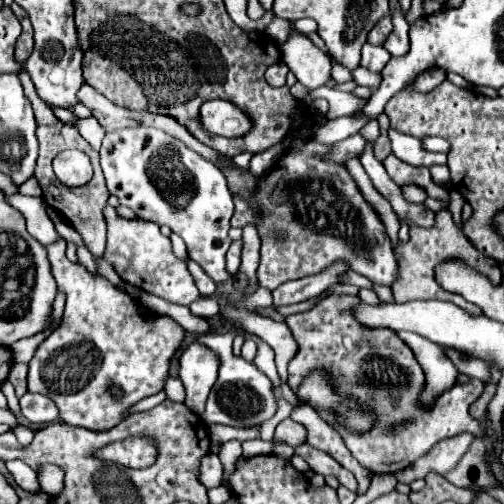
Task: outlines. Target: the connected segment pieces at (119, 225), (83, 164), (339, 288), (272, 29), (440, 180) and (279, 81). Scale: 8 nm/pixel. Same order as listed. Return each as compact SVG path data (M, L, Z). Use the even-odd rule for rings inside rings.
M105 208L105 220L107 220L107 250L103 258L115 266L115 272L125 282L183 306L189 306L193 300L199 298L197 286L193 284L187 264L173 254L171 240L159 232L159 226L155 222L145 222L141 218L135 220L121 218L115 208Z
M65 150L55 160L55 176L61 184L79 187L87 184L93 177L91 160L81 150Z
M335 284L330 286L323 294L327 296L331 296L331 294L358 294L359 288L353 285L347 284Z
M275 18L275 20L269 24L267 34L269 34L277 44L283 44L283 42L289 38L289 20Z
M433 166L433 168L431 168L431 176L433 176L435 184L441 184L441 186L449 186L449 184L451 184L449 168L447 168L447 166Z
M277 62L273 66L267 68L265 72L265 80L271 84L271 86L285 86L285 76L287 76L289 68L285 62Z

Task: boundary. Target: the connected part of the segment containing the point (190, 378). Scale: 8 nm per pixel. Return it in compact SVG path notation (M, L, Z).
M193 342L181 354L179 364L179 378L187 390L185 404L201 416L205 412L205 400L217 380L221 362L217 360L215 352L209 352L209 348L203 344Z

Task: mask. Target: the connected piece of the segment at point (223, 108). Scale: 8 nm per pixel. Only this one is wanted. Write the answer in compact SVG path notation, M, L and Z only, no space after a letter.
M209 100L201 106L201 124L207 132L225 136L225 138L241 138L245 132L253 130L253 122L241 108L229 104L227 100Z

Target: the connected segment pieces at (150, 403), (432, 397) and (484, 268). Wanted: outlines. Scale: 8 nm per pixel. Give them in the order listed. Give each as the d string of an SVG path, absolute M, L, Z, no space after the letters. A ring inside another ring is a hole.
M162 390L161 392L155 395L144 398L143 400L139 401L137 404L134 404L131 408L129 408L127 416L135 412L147 411L157 406L158 404L162 403L166 399L167 399L166 393Z
M401 332L401 340L407 342L415 352L417 360L421 360L425 372L425 386L419 394L419 406L429 408L443 392L447 392L447 388L453 388L453 384L457 384L459 370L447 358L441 344L433 344L431 340L425 340L411 332Z
M449 210L437 212L435 226L433 228L411 226L411 240L407 244L401 244L397 248L397 256L399 256L399 280L391 286L391 290L393 290L395 302L401 302L401 304L405 300L449 300L449 302L457 304L459 308L465 308L465 312L477 312L477 316L481 316L483 312L475 304L469 304L459 294L451 294L451 292L443 290L435 282L433 268L439 262L449 260L449 258L465 260L475 270L479 270L485 276L489 276L489 280L493 280L493 284L499 284L501 282L501 270L499 270L497 260L489 260L489 256L481 256L481 252L477 252L477 248L473 248L473 244L469 244L469 238L465 236L463 228L459 224L455 224L455 220L453 220L453 216L451 216Z

